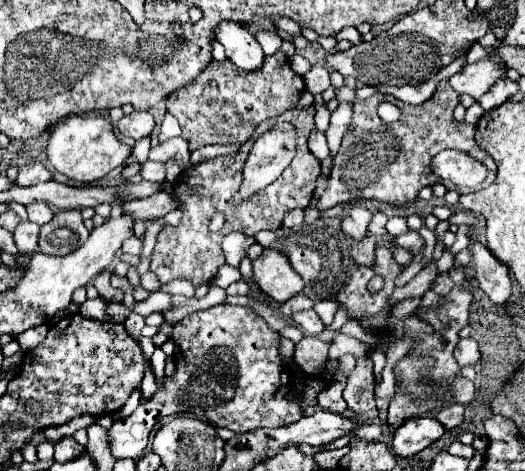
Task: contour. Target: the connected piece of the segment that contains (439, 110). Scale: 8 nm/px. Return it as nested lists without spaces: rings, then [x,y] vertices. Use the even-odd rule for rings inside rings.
[[[446,79],[438,83],[434,97],[422,105],[406,105],[396,97],[382,93],[376,93],[374,97],[364,101],[356,101],[352,123],[342,139],[338,155],[334,157],[334,167],[328,179],[328,187],[316,203],[318,211],[322,213],[340,203],[356,201],[356,199],[358,201],[374,199],[390,207],[412,203],[422,187],[438,181],[438,175],[430,171],[430,159],[444,149],[462,149],[464,153],[470,153],[472,157],[480,159],[488,167],[488,177],[484,181],[484,187],[492,183],[492,179],[496,177],[496,163],[476,143],[474,139],[476,127],[464,121],[460,123],[452,117],[456,105],[458,105],[458,93],[450,91]],[[382,101],[390,101],[400,107],[402,115],[396,123],[384,123],[378,117],[378,105]]]

